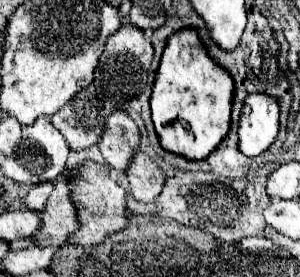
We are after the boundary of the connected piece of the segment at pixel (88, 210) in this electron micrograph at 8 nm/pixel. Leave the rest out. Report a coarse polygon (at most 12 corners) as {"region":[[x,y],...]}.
{"region":[[106,165],[70,169],[80,227],[68,243],[90,247],[124,229],[126,191]]}

